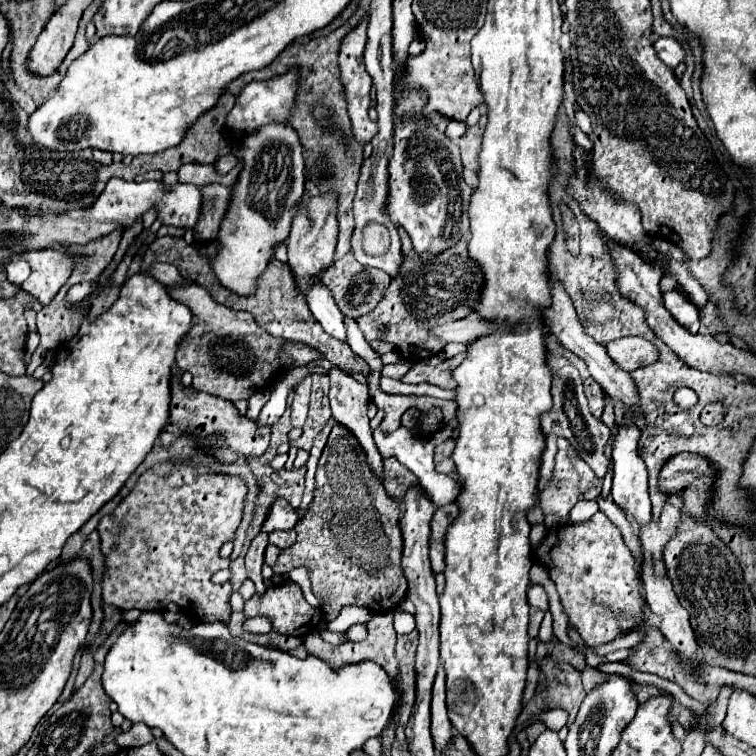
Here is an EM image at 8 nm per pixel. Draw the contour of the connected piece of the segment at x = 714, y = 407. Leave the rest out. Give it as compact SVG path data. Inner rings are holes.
M711 403L711 405L707 405L707 407L701 411L701 421L703 421L705 425L717 425L717 423L721 423L723 415L725 415L723 405L721 405L721 403Z

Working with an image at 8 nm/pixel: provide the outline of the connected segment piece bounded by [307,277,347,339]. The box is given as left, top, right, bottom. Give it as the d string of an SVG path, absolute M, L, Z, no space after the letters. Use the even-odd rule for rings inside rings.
M317 277L307 287L307 303L313 317L321 323L321 327L335 339L345 339L347 331L343 325L343 315L335 307L335 299L331 299L331 291L327 285Z

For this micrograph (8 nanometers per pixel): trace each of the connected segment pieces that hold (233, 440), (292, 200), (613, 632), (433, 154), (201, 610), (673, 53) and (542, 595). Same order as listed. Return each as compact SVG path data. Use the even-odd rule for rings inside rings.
M173 373L173 379L171 379L171 419L161 433L161 441L163 441L165 449L169 449L173 445L173 439L187 435L197 443L197 449L201 453L215 457L223 465L231 465L239 459L255 459L257 455L263 455L267 451L269 439L271 439L269 425L259 427L255 421L241 415L231 401L219 399L209 393L193 391L191 387L177 387L177 383L181 383L181 379L177 373Z
M275 123L259 127L257 135L245 137L235 153L245 161L245 167L239 175L239 183L233 187L233 199L231 199L229 211L223 219L223 225L221 225L221 231L217 237L223 249L215 257L213 269L215 269L215 275L219 277L219 281L227 289L231 289L239 295L251 295L251 291L255 291L255 279L265 269L267 261L271 259L273 245L287 239L287 235L289 235L291 219L293 219L291 209L295 207L295 203L301 199L301 195L305 191L305 155L303 155L303 147L301 147L297 131L293 127L275 125Z
M601 511L579 525L567 523L551 527L535 553L535 561L549 569L569 623L577 629L585 645L593 647L613 641L643 619L645 599L633 567L633 555L619 529Z
M417 117L403 125L395 121L395 149L389 163L389 205L387 211L395 225L401 225L421 259L433 259L455 243L463 241L469 231L469 197L471 187L461 175L459 147L453 145L445 133Z
M167 461L167 463L159 463L155 465L153 469L145 471L137 485L133 487L133 491L119 503L119 507L101 519L97 531L101 535L101 547L103 547L103 553L107 557L107 577L103 579L103 599L107 605L113 605L113 607L119 607L123 611L127 609L147 609L147 611L163 611L171 601L175 605L179 605L180 609L189 609L197 619L201 621L229 621L229 615L231 615L231 607L229 607L229 595L231 595L231 583L225 583L225 585L213 585L211 583L211 575L219 569L227 569L231 559L221 559L219 557L219 549L223 543L231 541L235 537L235 529L239 527L239 521L241 521L241 513L243 513L243 501L245 501L245 495L247 495L247 487L245 483L239 479L239 477L227 477L227 475L217 475L213 471L207 471L207 469L193 469L193 467L185 467L177 461Z
M659 37L657 41L653 41L653 47L657 57L671 69L683 61L683 49L673 37Z
M540 584L531 586L527 592L527 599L531 606L541 609L543 612L549 610L548 595Z

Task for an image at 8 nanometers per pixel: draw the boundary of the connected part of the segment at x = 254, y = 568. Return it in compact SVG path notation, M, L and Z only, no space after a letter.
M259 533L259 535L251 541L249 551L247 551L245 555L245 567L248 572L248 577L254 582L256 593L259 593L259 595L265 593L265 581L262 576L265 547L267 547L267 535L265 535L265 533Z

